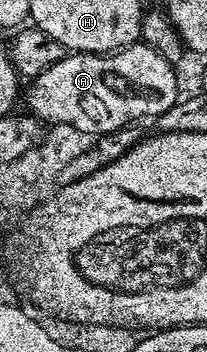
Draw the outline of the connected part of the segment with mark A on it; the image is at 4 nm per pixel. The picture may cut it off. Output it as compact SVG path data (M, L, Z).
M143 42L131 44L128 48L122 48L119 52L109 52L101 54L98 52L73 52L64 55L58 62L54 62L54 66L50 66L50 70L42 70L42 74L31 77L29 86L26 88L26 96L28 92L28 108L27 111L35 116L41 122L49 120L52 126L63 126L73 133L83 134L85 137L99 138L105 136L107 132L113 132L119 128L129 127L133 122L131 120L140 120L143 116L152 116L158 118L166 110L170 110L178 102L178 95L176 96L176 71L177 69L170 62L166 62L166 58L162 58L162 54L158 54L158 50L154 50L151 46Z

